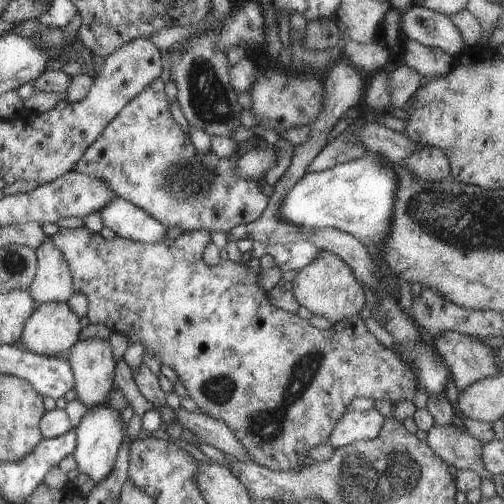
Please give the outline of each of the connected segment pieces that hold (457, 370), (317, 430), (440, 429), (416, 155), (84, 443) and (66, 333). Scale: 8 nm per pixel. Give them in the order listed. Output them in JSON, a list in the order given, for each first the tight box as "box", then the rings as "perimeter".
[{"box":[434,330,501,392],"perimeter":[[[447,330],[435,336],[434,344],[459,392],[478,379],[501,372],[495,361],[495,351],[480,339]]]},{"box":[50,227,419,471],"perimeter":[[[86,227],[77,229],[60,229],[56,234],[50,237],[53,243],[62,251],[71,273],[73,274],[73,290],[82,292],[89,300],[87,317],[90,323],[98,324],[103,322],[107,324],[113,332],[124,334],[129,343],[140,341],[144,344],[145,350],[154,352],[155,357],[161,361],[161,364],[170,366],[177,372],[177,376],[182,380],[187,389],[188,397],[196,402],[198,412],[211,416],[224,423],[235,438],[245,448],[251,460],[273,471],[300,471],[303,467],[302,457],[308,455],[310,448],[317,444],[325,444],[330,438],[336,423],[340,417],[346,413],[346,406],[353,403],[355,398],[372,398],[372,400],[390,400],[393,404],[400,401],[412,401],[416,394],[416,388],[419,387],[415,372],[412,371],[408,363],[405,363],[401,356],[394,352],[395,350],[382,345],[376,336],[364,323],[360,314],[350,319],[334,323],[326,330],[319,330],[314,327],[310,321],[306,321],[296,313],[284,311],[270,302],[269,293],[260,287],[260,272],[250,272],[244,262],[234,263],[229,259],[221,261],[214,266],[208,266],[203,259],[203,252],[206,245],[211,241],[210,232],[208,231],[184,231],[176,239],[168,239],[155,242],[145,243],[132,239],[125,239],[116,236],[113,240],[105,240],[99,233],[95,233]]]},{"box":[428,423,497,497],"perimeter":[[[453,423],[434,425],[428,432],[428,446],[450,466],[458,470],[471,470],[481,476],[482,496],[491,497],[497,494],[494,478],[483,463],[483,444],[465,429]]]},{"box":[402,145,451,181],"perimeter":[[[420,145],[417,151],[404,158],[402,164],[423,181],[446,181],[450,178],[451,164],[446,153],[438,147]]]},{"box":[72,403,125,483],"perimeter":[[[104,403],[94,405],[86,411],[74,430],[76,446],[72,456],[76,459],[79,470],[99,483],[110,474],[111,468],[114,468],[119,448],[125,440],[125,430],[119,412]]]},{"box":[21,303,80,357],"perimeter":[[[44,303],[25,324],[21,341],[30,351],[52,357],[65,354],[79,339],[80,318],[68,303]]]}]

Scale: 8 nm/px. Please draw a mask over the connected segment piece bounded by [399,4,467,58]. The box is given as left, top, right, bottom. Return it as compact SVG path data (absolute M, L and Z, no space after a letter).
M413 4L401 13L399 26L408 40L412 39L430 48L443 50L454 58L467 50L465 40L449 16L432 9Z

